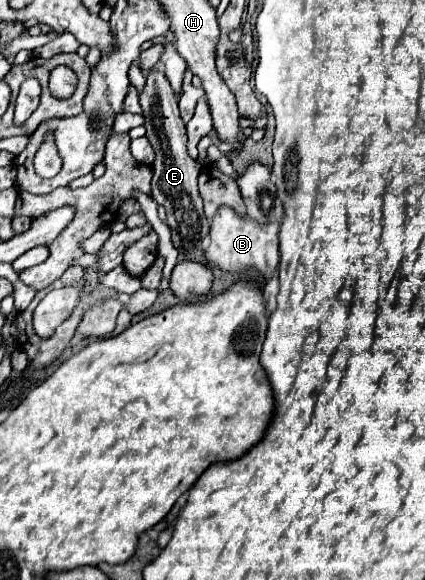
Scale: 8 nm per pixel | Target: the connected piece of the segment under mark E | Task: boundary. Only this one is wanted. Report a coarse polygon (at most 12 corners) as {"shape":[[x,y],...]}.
{"shape":[[159,68],[141,92],[157,154],[151,196],[185,256],[211,224],[177,98]]}

